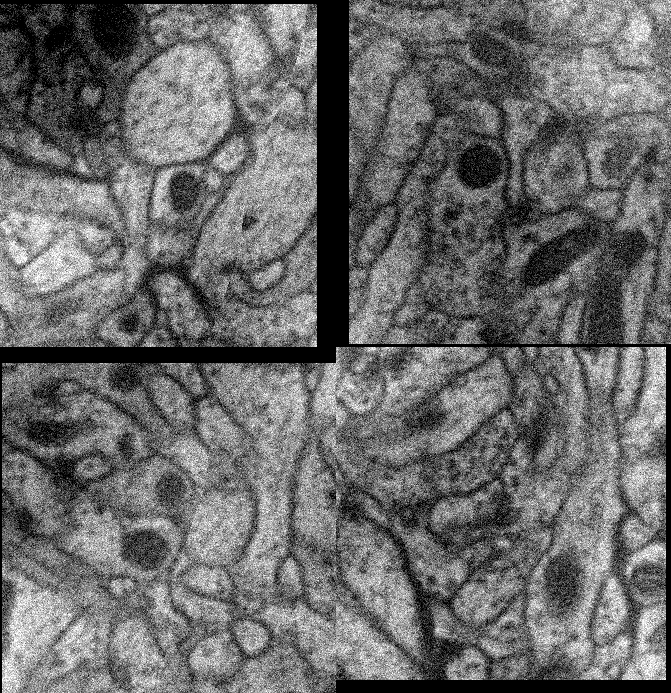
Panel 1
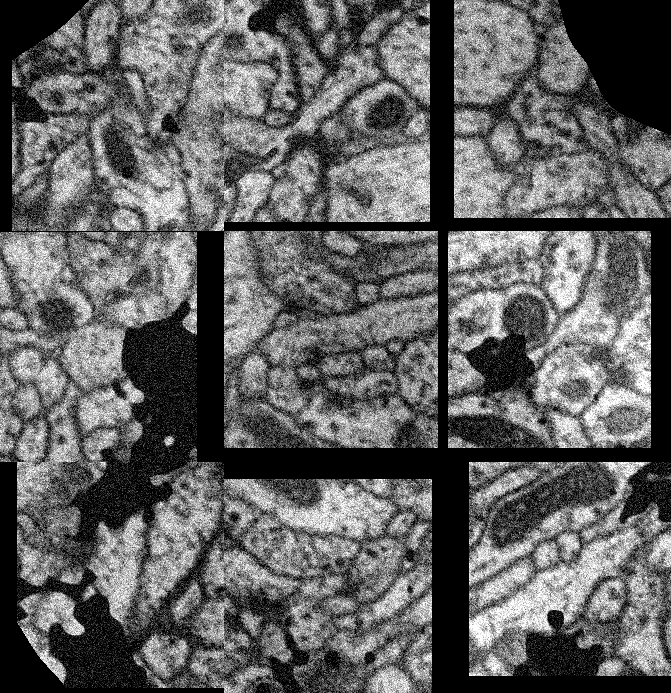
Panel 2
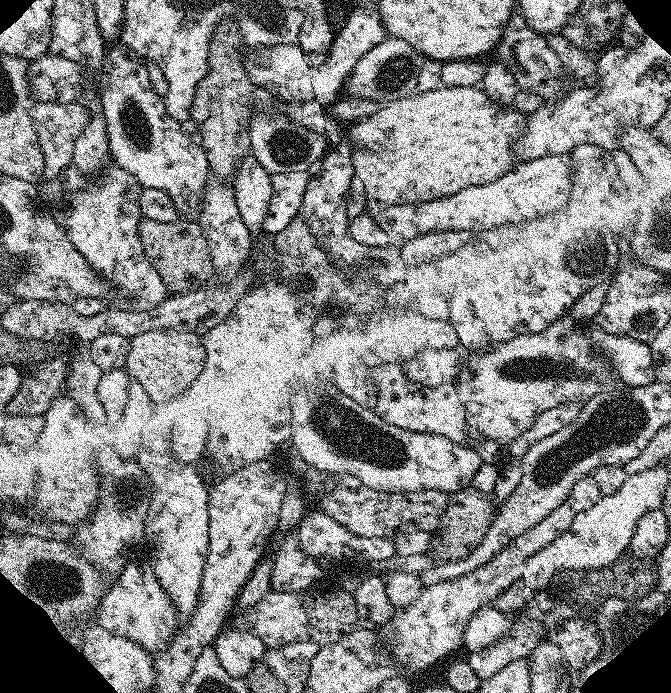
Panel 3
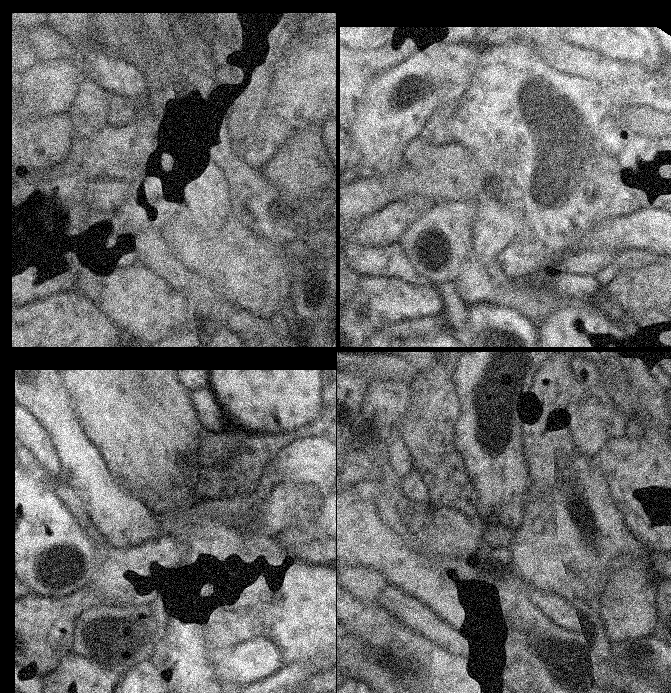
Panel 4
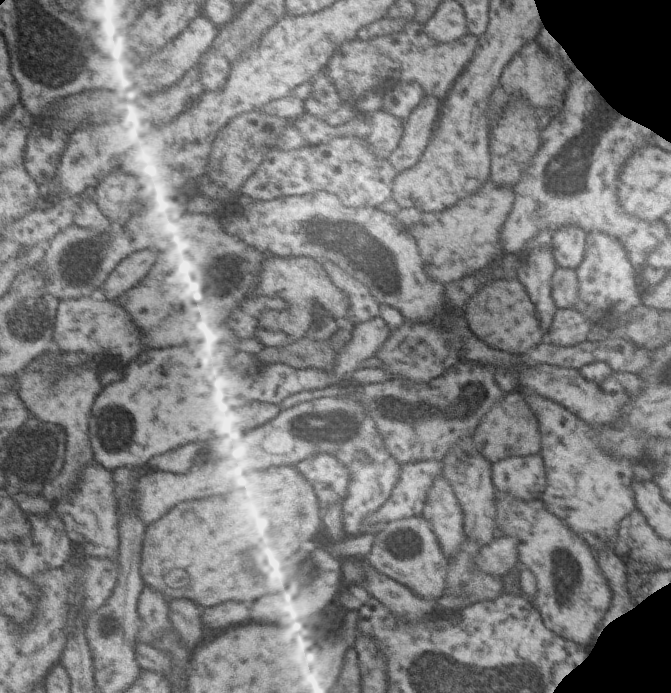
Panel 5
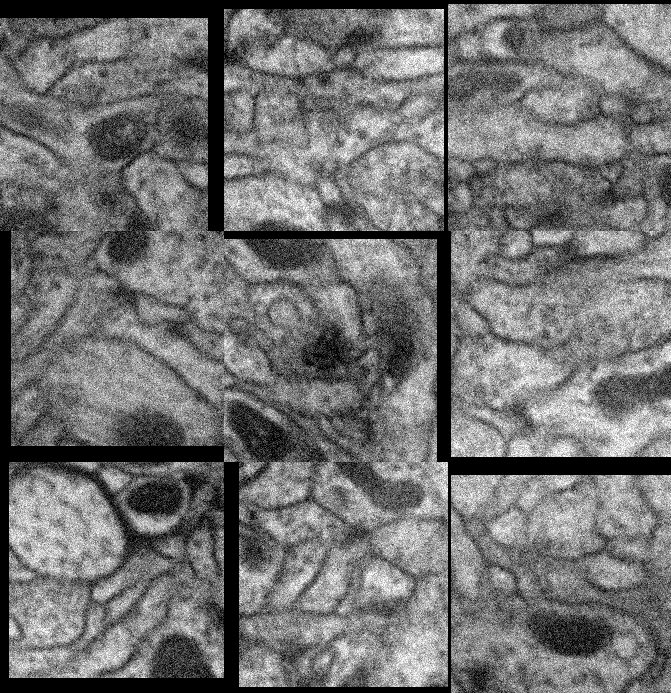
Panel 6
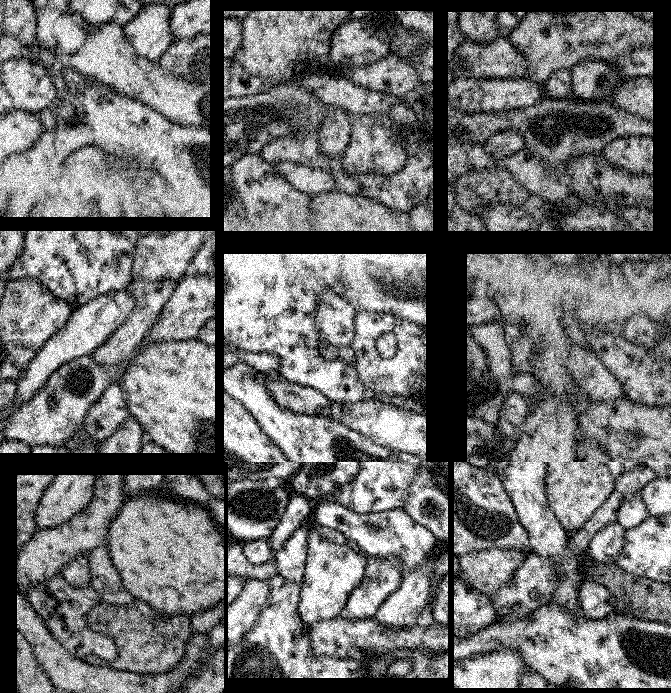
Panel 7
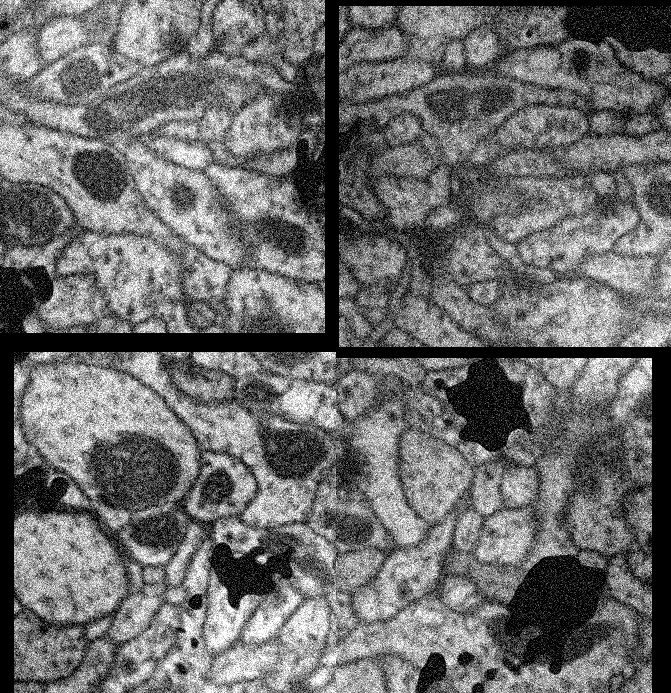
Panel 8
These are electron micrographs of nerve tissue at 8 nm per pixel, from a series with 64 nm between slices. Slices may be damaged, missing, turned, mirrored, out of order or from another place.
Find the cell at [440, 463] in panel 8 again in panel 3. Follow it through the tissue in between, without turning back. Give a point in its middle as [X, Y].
[164, 362]

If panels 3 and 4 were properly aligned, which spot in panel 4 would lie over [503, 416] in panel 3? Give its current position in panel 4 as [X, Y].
[538, 557]

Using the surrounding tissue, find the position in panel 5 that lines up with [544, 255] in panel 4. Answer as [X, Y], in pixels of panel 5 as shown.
[369, 647]

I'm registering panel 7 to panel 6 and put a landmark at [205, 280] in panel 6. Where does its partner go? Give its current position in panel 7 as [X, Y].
[293, 329]

